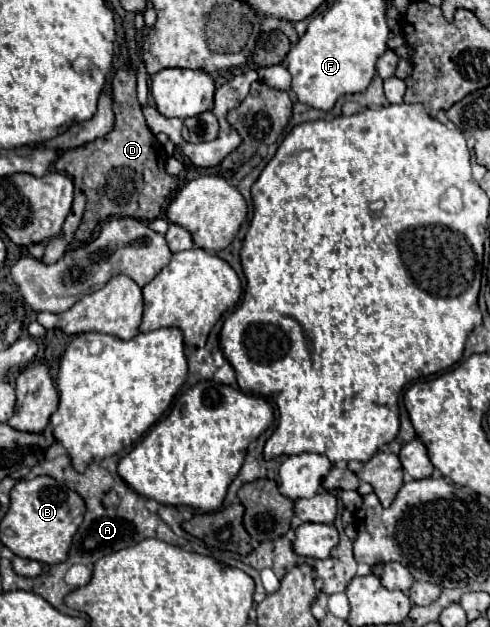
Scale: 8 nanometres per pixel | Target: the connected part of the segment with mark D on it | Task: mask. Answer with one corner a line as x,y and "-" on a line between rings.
123,65
111,81
115,113
113,129
101,139
95,139
77,149
63,151
55,161
55,169
59,173
71,175
75,187
87,197
83,221
75,231
75,237
79,241
89,241
97,225
111,215
153,221
161,213
169,197
177,191
179,179
175,175
167,175
165,171
167,153
163,151
163,145
155,139
151,129
145,125
145,117
137,101
135,81
137,79
131,65

